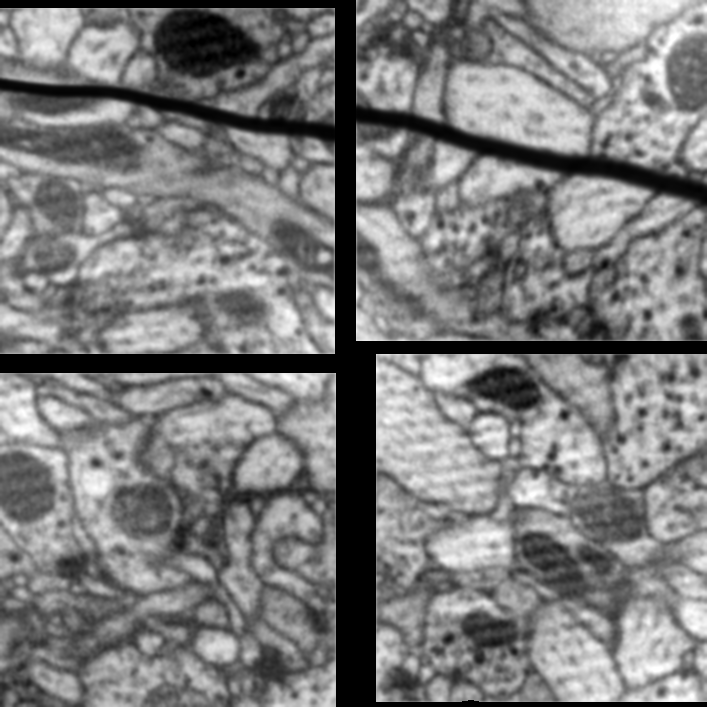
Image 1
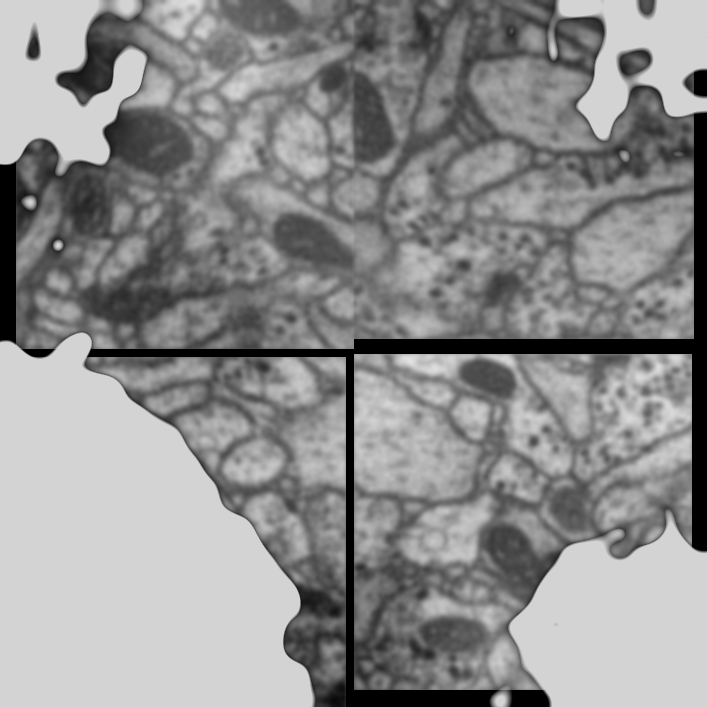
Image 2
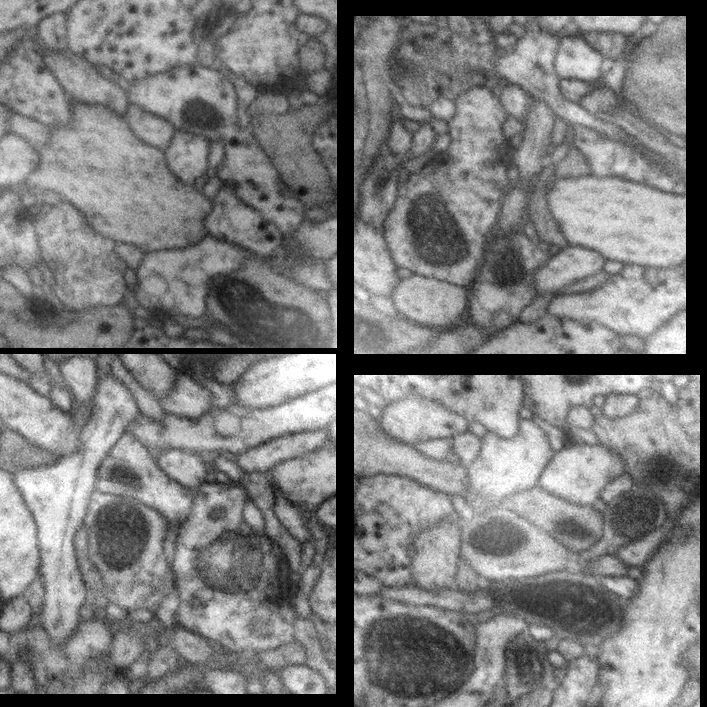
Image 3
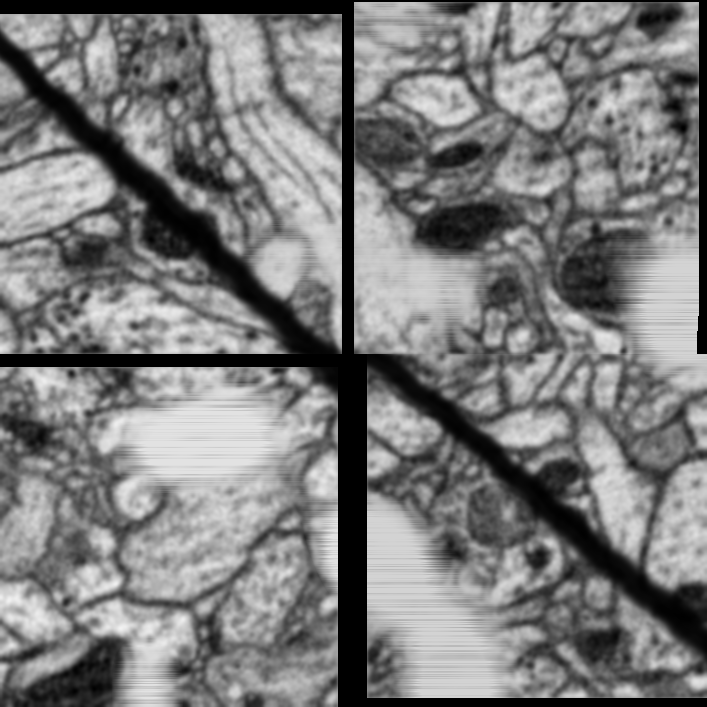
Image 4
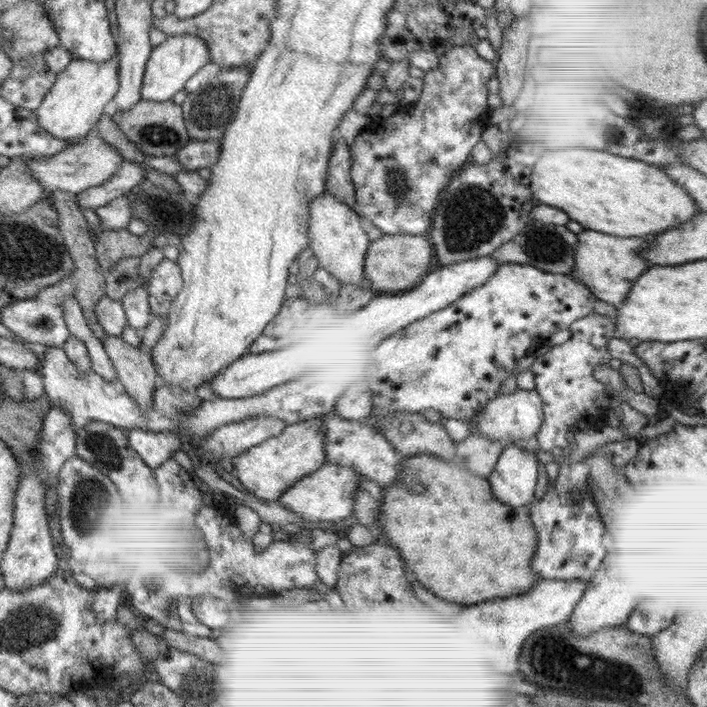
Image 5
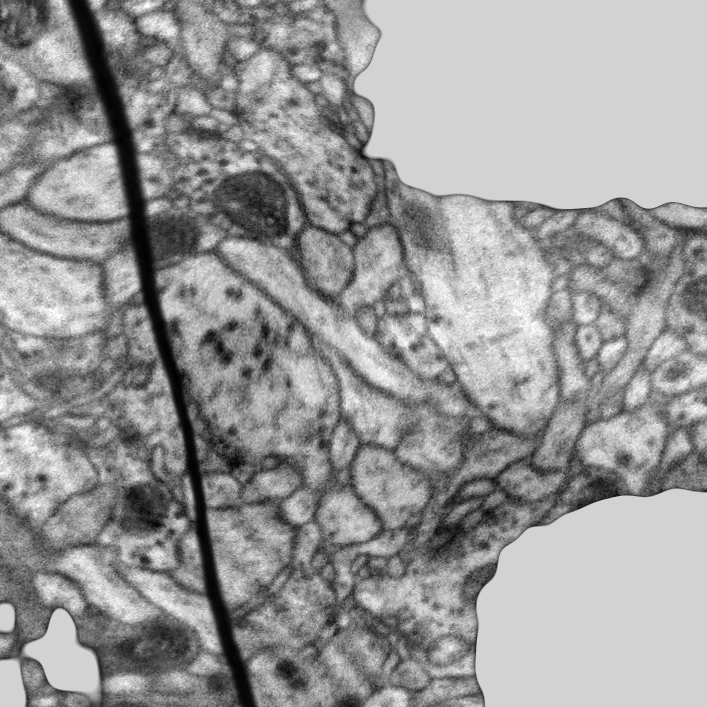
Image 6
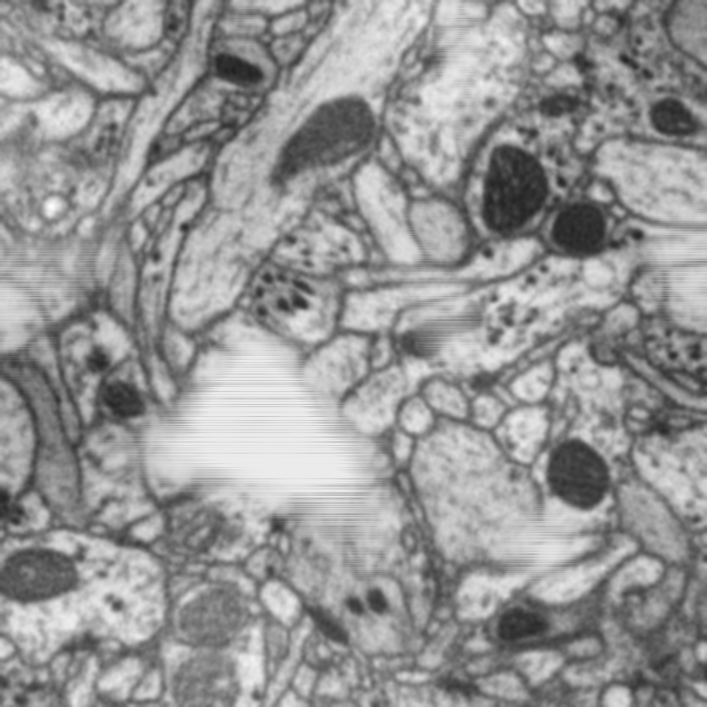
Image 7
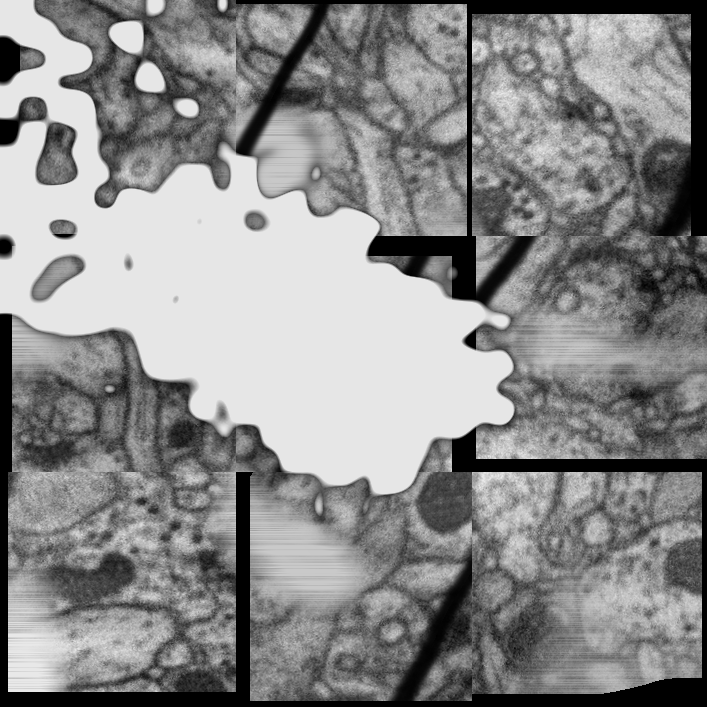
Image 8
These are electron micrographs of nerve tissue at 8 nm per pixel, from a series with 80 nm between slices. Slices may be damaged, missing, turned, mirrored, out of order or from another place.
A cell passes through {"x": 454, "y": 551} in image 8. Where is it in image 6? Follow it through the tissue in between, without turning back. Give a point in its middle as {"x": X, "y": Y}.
{"x": 146, "y": 517}

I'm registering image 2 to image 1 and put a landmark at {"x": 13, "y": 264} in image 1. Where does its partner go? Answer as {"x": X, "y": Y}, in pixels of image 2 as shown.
{"x": 29, "y": 266}

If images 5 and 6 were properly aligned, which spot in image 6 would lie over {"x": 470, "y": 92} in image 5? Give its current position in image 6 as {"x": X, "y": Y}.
{"x": 261, "y": 94}

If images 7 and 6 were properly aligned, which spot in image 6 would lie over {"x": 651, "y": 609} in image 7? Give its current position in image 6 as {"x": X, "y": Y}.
{"x": 40, "y": 628}

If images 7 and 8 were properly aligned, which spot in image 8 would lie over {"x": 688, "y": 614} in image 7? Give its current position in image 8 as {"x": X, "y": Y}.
{"x": 334, "y": 648}

